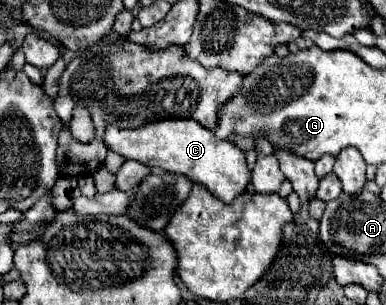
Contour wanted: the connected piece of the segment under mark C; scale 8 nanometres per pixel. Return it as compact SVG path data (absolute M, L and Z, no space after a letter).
M161 120L157 124L145 124L145 128L117 128L109 124L103 134L105 146L123 156L125 160L137 160L149 168L161 168L165 172L181 174L201 186L223 202L231 202L235 196L247 190L251 172L247 168L243 152L229 140L219 140L211 130L193 120Z

